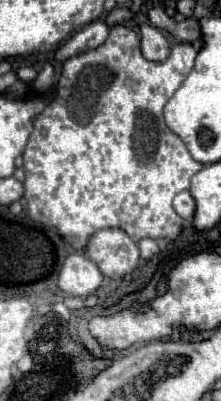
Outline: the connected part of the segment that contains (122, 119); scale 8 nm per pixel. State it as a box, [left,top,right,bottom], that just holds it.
[23,24,203,250]

